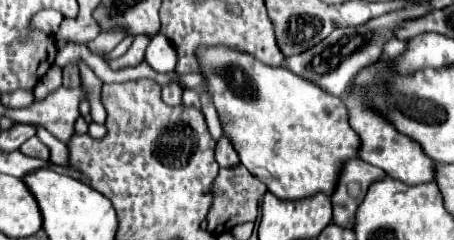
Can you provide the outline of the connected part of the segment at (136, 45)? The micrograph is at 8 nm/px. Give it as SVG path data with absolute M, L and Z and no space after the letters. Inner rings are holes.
M138 35L132 43L132 47L118 59L112 59L110 61L110 67L112 69L122 69L122 67L130 67L130 65L138 65L146 53L146 47L150 43L150 37L148 35Z

